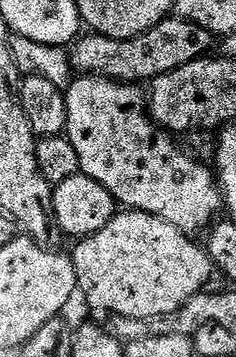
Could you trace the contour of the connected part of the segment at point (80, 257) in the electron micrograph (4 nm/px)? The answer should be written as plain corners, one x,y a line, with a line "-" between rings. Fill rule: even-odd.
130,209
120,210
111,218
109,225
105,225
105,229
74,244
73,262
78,294
87,298
93,310
108,311
108,316
120,319
152,321
162,315
171,315
175,310
178,312
206,288
203,286
213,272
213,262
208,252
202,246
199,248
191,239
194,238
190,234
178,231
159,215

